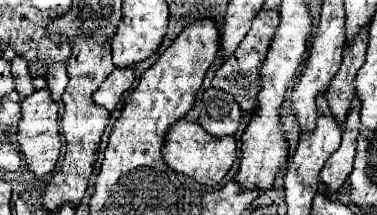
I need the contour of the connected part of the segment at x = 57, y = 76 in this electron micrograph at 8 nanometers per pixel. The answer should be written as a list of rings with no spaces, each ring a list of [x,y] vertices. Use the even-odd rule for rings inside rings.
[[[55,63],[55,65],[47,71],[47,85],[49,85],[49,89],[51,89],[51,97],[53,97],[55,101],[61,99],[67,81],[69,81],[69,79],[67,79],[65,63]]]

